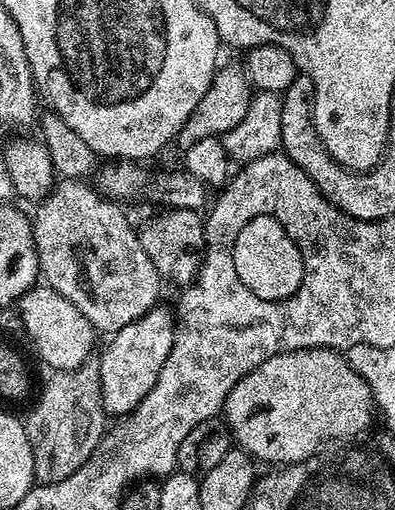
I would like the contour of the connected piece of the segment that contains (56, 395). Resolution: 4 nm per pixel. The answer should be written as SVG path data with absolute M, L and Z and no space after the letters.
M88 361L79 368L54 370L48 375L23 424L31 443L34 478L42 485L58 485L92 460L102 444L109 415L102 403L98 364Z

